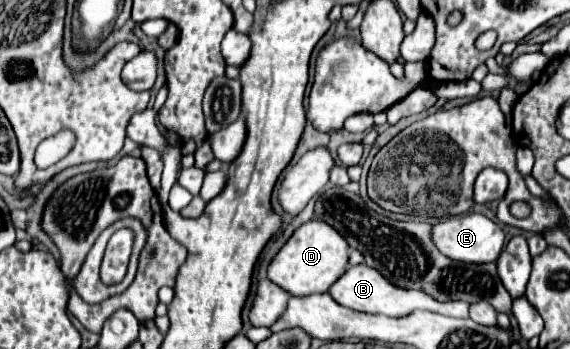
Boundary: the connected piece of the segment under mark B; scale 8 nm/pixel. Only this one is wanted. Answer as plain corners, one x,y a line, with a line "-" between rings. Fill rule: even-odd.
358,264
358,266
350,266
328,290
328,294
346,308
358,310
358,312
368,312
368,314
384,314
384,316
406,316
414,310
430,310
430,312
438,312
452,318
468,318
468,304
466,302
434,302
434,298
430,298
428,294
422,294
418,290
398,290
398,286
386,282
386,278
382,278
382,274
378,274
378,270
368,268
366,264

